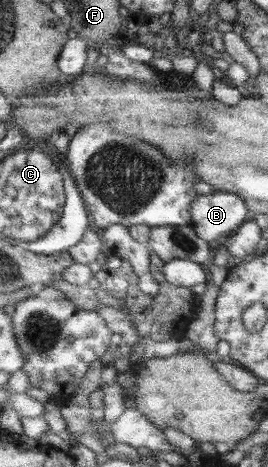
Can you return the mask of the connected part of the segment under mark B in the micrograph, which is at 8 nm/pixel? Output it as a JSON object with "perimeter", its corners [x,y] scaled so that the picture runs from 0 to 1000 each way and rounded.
{"perimeter":[[[847,409],[735,420],[713,456],[720,490],[791,525],[869,501],[940,463],[910,422]]]}

